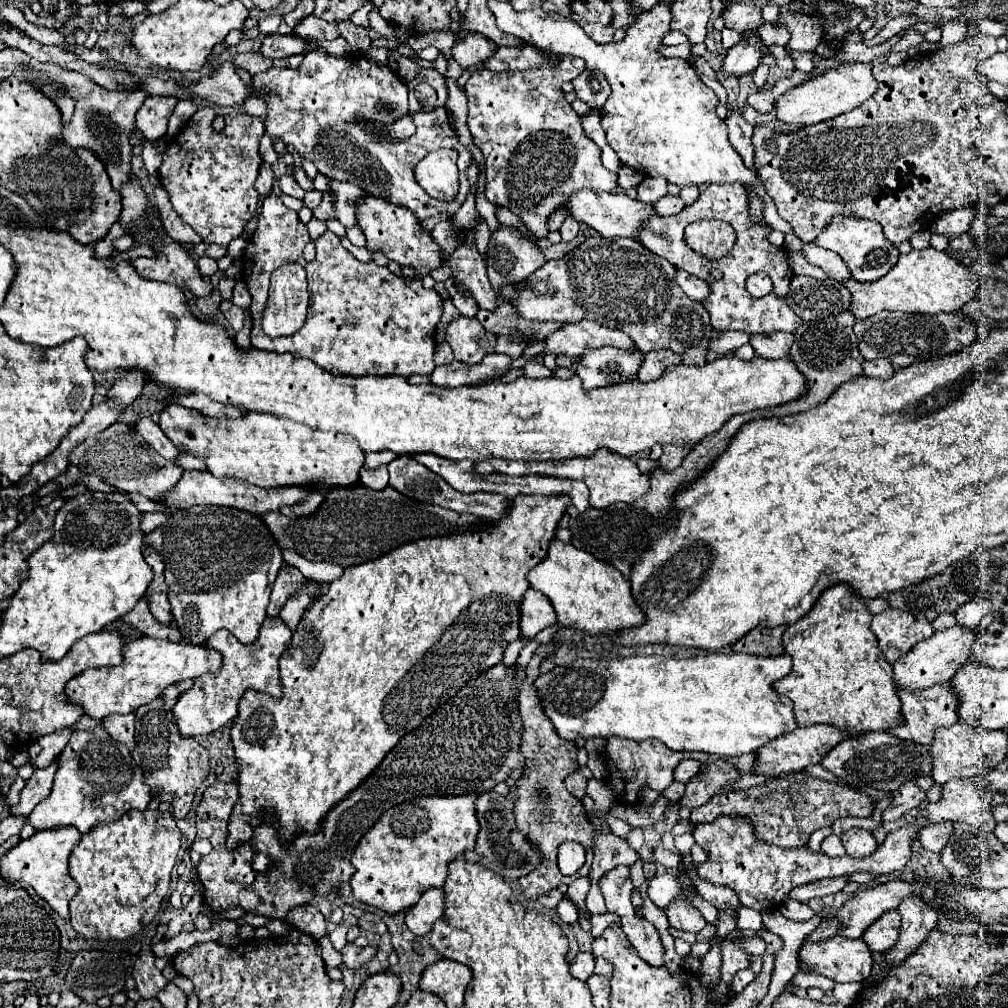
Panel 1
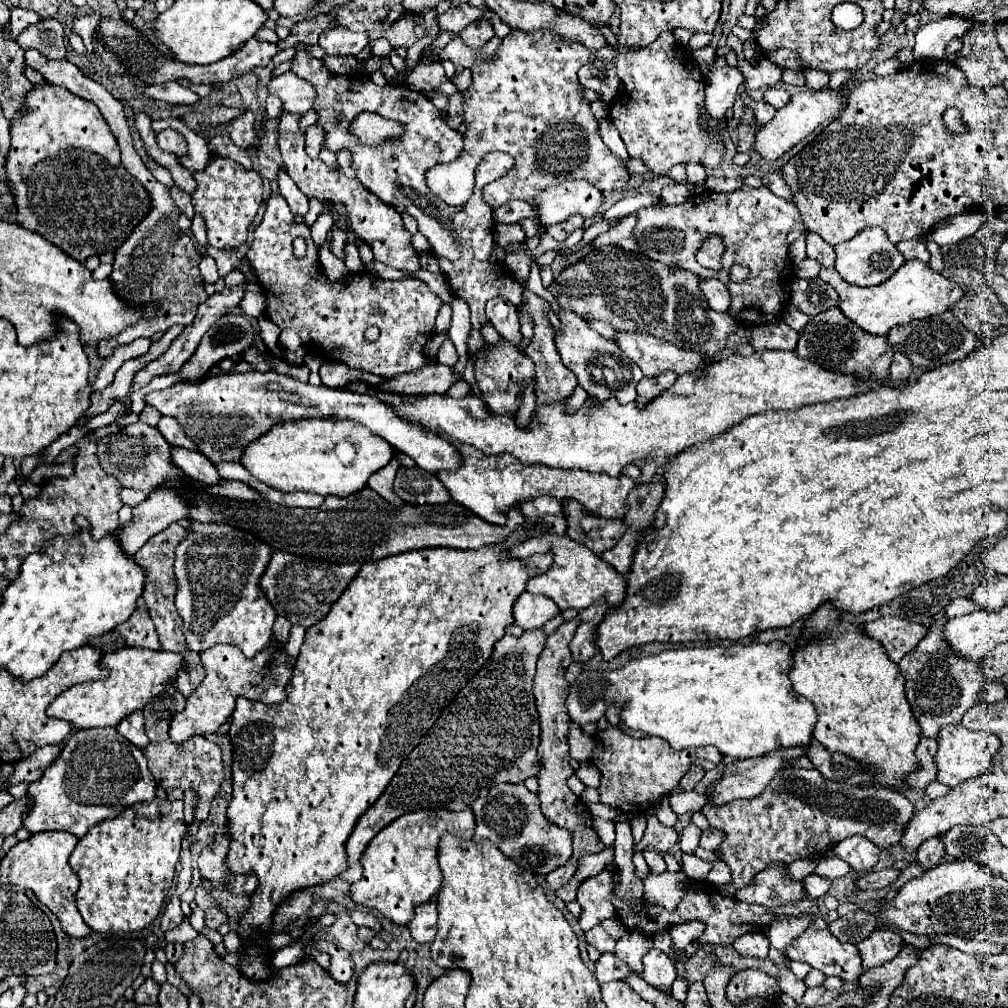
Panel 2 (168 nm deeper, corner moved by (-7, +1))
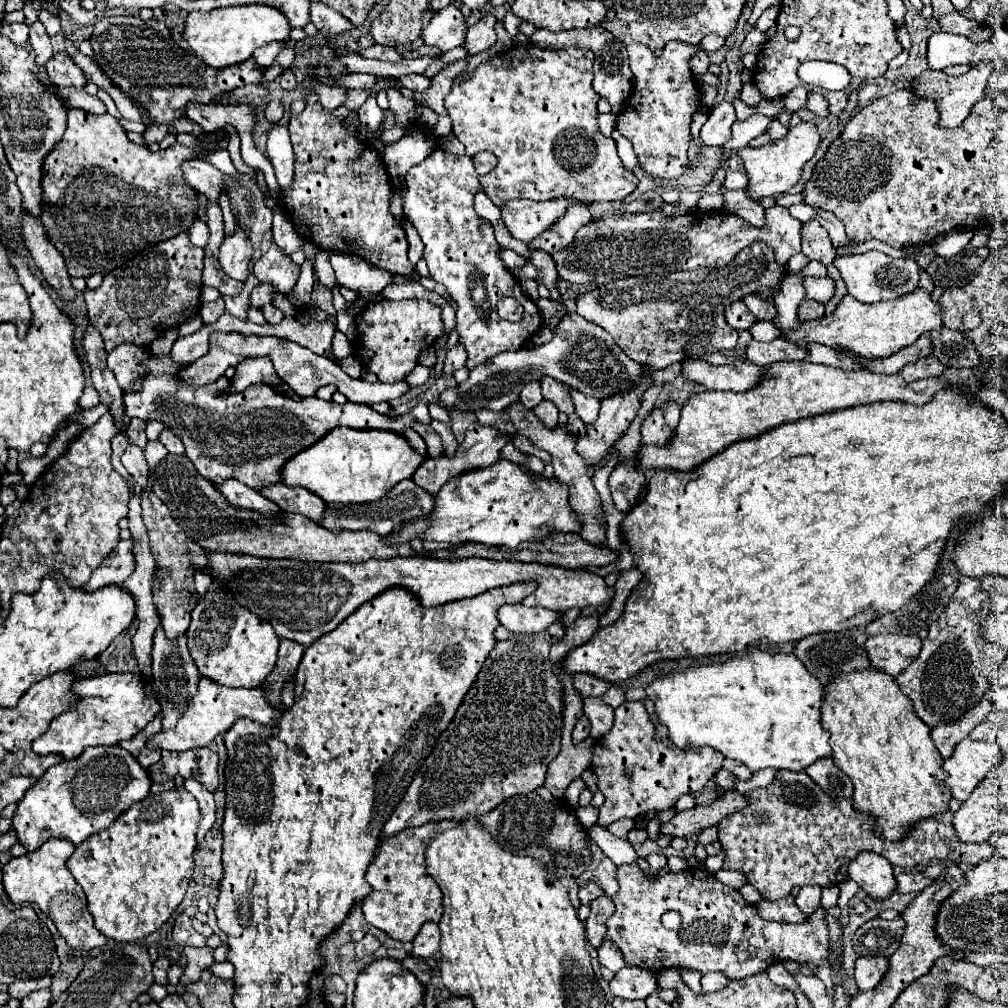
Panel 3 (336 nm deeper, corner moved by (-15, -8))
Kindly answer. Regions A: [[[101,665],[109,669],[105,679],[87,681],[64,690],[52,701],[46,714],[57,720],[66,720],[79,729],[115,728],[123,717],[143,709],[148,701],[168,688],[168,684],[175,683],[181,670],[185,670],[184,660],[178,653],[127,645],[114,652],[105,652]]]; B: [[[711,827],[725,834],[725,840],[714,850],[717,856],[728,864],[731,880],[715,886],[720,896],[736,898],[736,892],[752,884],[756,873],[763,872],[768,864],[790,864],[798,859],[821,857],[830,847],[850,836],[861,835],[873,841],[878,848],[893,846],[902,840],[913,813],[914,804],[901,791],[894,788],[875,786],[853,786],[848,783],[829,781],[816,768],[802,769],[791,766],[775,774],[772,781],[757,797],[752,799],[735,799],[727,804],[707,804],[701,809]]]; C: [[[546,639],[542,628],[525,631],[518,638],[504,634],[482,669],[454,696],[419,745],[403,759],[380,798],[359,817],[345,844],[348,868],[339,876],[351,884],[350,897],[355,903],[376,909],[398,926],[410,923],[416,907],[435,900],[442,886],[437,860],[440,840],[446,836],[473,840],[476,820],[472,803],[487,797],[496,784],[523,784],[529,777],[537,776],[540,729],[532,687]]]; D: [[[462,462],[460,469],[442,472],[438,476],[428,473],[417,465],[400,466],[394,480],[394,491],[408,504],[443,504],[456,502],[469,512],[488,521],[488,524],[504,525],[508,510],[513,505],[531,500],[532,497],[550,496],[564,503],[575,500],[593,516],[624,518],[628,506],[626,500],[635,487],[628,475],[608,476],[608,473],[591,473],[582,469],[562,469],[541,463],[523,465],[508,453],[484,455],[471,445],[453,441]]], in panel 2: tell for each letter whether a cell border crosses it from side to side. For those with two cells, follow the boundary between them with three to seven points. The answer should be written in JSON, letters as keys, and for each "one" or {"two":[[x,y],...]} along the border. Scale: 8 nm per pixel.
{"A":"one","B":"one","C":{"two":[[470,808],[421,808],[401,814],[367,844],[359,859],[361,876],[351,884]]},"D":{"two":[[437,476],[447,490],[448,496],[453,501]]}}

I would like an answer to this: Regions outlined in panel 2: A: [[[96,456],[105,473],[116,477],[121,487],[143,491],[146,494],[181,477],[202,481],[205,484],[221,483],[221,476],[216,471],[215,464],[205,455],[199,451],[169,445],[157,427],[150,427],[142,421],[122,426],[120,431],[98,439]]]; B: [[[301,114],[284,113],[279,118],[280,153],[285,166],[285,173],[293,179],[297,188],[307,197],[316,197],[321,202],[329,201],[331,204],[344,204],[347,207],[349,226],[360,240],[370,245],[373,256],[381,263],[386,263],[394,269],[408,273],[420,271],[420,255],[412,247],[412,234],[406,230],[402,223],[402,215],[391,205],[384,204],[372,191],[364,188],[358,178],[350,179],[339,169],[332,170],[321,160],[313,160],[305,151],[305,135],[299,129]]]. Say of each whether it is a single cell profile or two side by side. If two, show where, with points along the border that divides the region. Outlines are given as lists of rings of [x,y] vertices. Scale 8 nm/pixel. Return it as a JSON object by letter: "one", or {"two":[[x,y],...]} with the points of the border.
{"A":{"two":[[171,446],[170,458],[185,476]]},"B":"one"}

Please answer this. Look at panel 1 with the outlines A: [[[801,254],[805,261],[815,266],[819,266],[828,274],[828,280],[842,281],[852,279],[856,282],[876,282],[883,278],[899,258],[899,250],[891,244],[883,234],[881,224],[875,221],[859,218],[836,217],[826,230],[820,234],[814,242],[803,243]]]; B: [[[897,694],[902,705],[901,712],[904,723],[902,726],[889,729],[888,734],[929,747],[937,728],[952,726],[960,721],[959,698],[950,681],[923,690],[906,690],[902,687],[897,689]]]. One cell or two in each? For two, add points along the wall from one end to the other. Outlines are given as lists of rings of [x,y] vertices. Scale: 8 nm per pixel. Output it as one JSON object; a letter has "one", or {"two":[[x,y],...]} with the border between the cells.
{"A":{"two":[[813,243],[836,253],[848,270],[850,278]]},"B":"one"}

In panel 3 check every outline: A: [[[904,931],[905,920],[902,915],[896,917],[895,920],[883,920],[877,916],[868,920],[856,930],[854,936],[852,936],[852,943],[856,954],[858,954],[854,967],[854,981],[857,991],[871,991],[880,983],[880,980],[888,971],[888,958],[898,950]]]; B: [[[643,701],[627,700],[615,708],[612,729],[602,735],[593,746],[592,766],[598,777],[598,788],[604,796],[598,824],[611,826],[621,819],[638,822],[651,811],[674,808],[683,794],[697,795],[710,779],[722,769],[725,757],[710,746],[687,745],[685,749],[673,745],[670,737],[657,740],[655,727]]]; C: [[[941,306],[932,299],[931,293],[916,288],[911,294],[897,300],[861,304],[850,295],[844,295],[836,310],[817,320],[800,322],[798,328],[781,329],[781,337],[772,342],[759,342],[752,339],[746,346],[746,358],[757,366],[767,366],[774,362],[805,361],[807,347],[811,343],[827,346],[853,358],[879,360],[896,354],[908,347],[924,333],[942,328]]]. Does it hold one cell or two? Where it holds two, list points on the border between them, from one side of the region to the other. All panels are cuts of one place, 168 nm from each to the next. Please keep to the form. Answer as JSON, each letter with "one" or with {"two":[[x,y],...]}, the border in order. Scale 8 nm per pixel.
{"A":{"two":[[858,957],[882,956],[887,959]]},"B":"one","C":{"two":[[780,337],[791,341],[806,351]]}}

